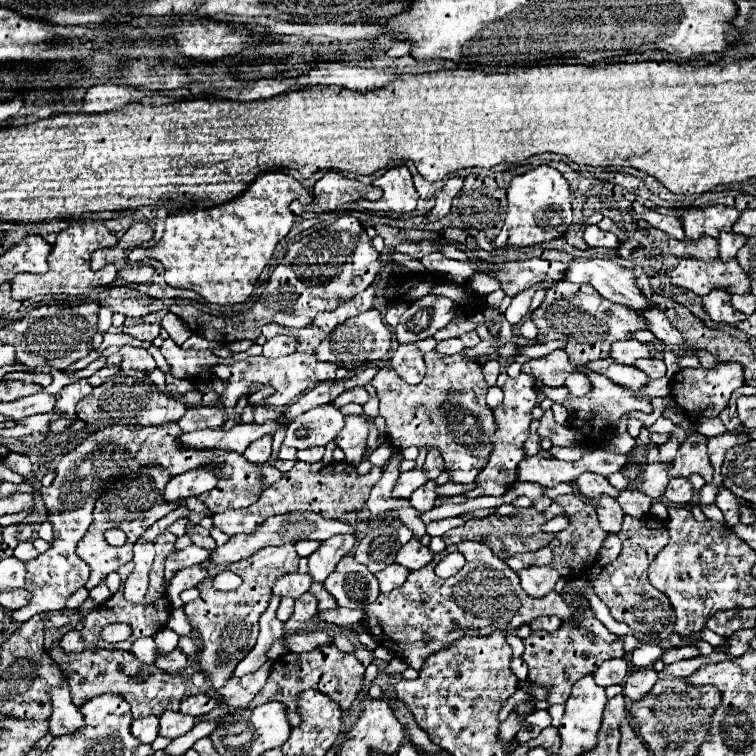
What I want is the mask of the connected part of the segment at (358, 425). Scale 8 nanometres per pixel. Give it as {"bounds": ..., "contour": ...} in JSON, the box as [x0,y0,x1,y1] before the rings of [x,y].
{"bounds":[335,416,369,464],"contour":[[[345,416],[343,432],[335,438],[335,444],[345,452],[347,462],[359,464],[365,454],[365,440],[369,434],[369,424],[365,416]]]}

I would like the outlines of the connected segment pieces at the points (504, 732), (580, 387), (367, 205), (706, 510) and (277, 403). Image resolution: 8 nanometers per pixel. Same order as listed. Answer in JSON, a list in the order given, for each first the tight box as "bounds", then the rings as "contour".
[{"bounds":[499,712,525,742],"contour":[[[511,712],[511,714],[507,716],[507,720],[503,720],[501,726],[499,726],[499,738],[501,738],[503,742],[511,742],[511,740],[515,738],[517,730],[521,728],[523,718],[525,718],[525,716],[519,716],[519,712]]]},{"bounds":[565,372,591,396],"contour":[[[575,372],[569,374],[565,386],[567,386],[567,390],[569,390],[573,396],[583,396],[583,394],[587,394],[587,392],[591,390],[591,382],[589,382],[587,378],[581,378],[581,380],[575,378]]]},{"bounds":[357,166,419,212],"contour":[[[407,166],[387,168],[383,176],[373,180],[373,184],[383,190],[383,198],[377,202],[359,200],[357,204],[361,206],[361,210],[371,210],[371,212],[411,212],[415,210],[419,194],[413,186],[413,178]]]},{"bounds":[701,504,729,526],"contour":[[[713,504],[713,506],[701,506],[701,510],[703,510],[703,514],[705,514],[709,520],[729,526],[729,524],[727,524],[727,520],[725,520],[725,516],[723,516],[723,512],[721,512],[721,510],[719,510],[715,504]]]},{"bounds":[213,324,337,408],"contour":[[[311,324],[309,328],[303,330],[303,336],[301,336],[301,342],[299,342],[299,348],[285,356],[285,358],[265,358],[265,356],[251,356],[247,358],[245,362],[231,362],[231,360],[221,360],[213,372],[217,378],[225,378],[225,376],[237,376],[237,378],[247,378],[247,374],[251,374],[251,378],[255,378],[257,384],[271,384],[275,386],[275,394],[269,396],[265,400],[267,406],[271,408],[283,408],[285,404],[291,404],[297,400],[299,394],[305,394],[309,388],[313,388],[315,384],[319,382],[325,382],[325,380],[333,380],[335,378],[335,370],[337,370],[337,364],[333,362],[321,362],[317,360],[317,346],[321,344],[321,340],[335,330],[337,324],[331,324],[331,328],[327,328],[327,332],[319,332],[319,324]]]}]

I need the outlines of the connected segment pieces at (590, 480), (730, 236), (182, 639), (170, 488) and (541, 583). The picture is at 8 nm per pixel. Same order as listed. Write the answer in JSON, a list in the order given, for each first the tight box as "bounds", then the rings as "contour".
[{"bounds":[575,472,619,498],"contour":[[[585,472],[585,474],[579,476],[575,482],[577,482],[577,486],[579,486],[579,492],[585,494],[585,496],[597,498],[597,496],[601,496],[601,494],[609,494],[609,496],[615,498],[615,496],[619,494],[619,492],[609,484],[607,478],[595,476],[595,474],[591,474],[591,472]]]},{"bounds":[717,232,747,260],"contour":[[[723,232],[723,236],[717,238],[717,244],[719,244],[719,258],[721,260],[729,260],[729,258],[735,258],[737,250],[747,242],[747,238],[735,234],[735,232]]]},{"bounds":[179,634,197,658],"contour":[[[185,634],[185,636],[179,636],[179,650],[183,652],[183,654],[187,654],[189,658],[193,658],[193,656],[197,656],[197,648],[195,648],[195,642],[191,640],[191,636],[189,634]]]},{"bounds":[165,466,219,502],"contour":[[[199,466],[193,470],[187,470],[179,476],[173,476],[169,480],[169,484],[165,486],[165,500],[173,502],[179,498],[189,498],[189,496],[199,496],[211,488],[215,488],[215,484],[219,482],[217,476],[217,466]]]},{"bounds":[519,566,561,598],"contour":[[[529,566],[519,572],[519,578],[521,578],[521,588],[529,596],[541,598],[541,596],[547,596],[555,588],[561,576],[551,566]]]}]

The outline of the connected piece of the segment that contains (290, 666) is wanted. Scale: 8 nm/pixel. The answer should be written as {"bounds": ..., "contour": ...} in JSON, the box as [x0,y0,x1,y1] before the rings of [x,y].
{"bounds":[249,644,373,728],"contour":[[[333,644],[311,650],[307,654],[289,652],[273,662],[273,670],[271,670],[271,676],[269,676],[265,688],[249,702],[249,708],[255,708],[269,700],[285,702],[287,714],[289,714],[289,724],[295,728],[301,724],[301,716],[297,712],[297,696],[301,692],[305,692],[307,688],[315,688],[315,690],[327,694],[331,700],[335,700],[343,710],[347,710],[353,704],[353,700],[357,698],[357,694],[363,690],[363,674],[365,674],[365,668],[371,664],[371,660],[373,660],[373,652],[367,648],[359,648],[359,650],[355,650],[355,654],[349,656],[349,654],[343,654]]]}

